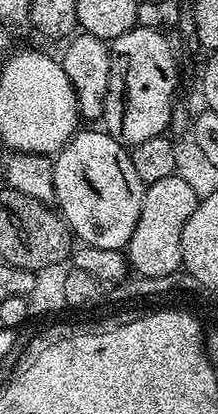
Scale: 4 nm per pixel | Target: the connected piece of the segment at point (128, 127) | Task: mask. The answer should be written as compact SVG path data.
M142 26L133 27L110 41L109 47L109 94L105 98L102 119L105 131L124 146L164 135L171 127L171 111L177 100L175 83L179 80L179 68L175 65L176 49L171 48L163 32Z

